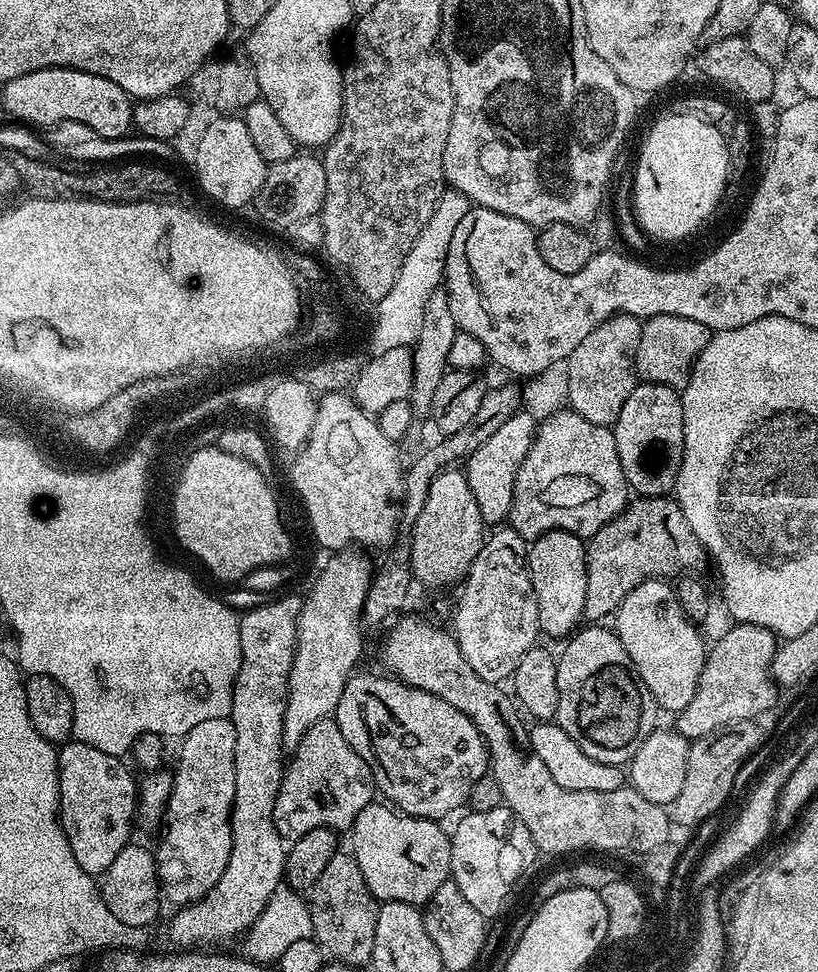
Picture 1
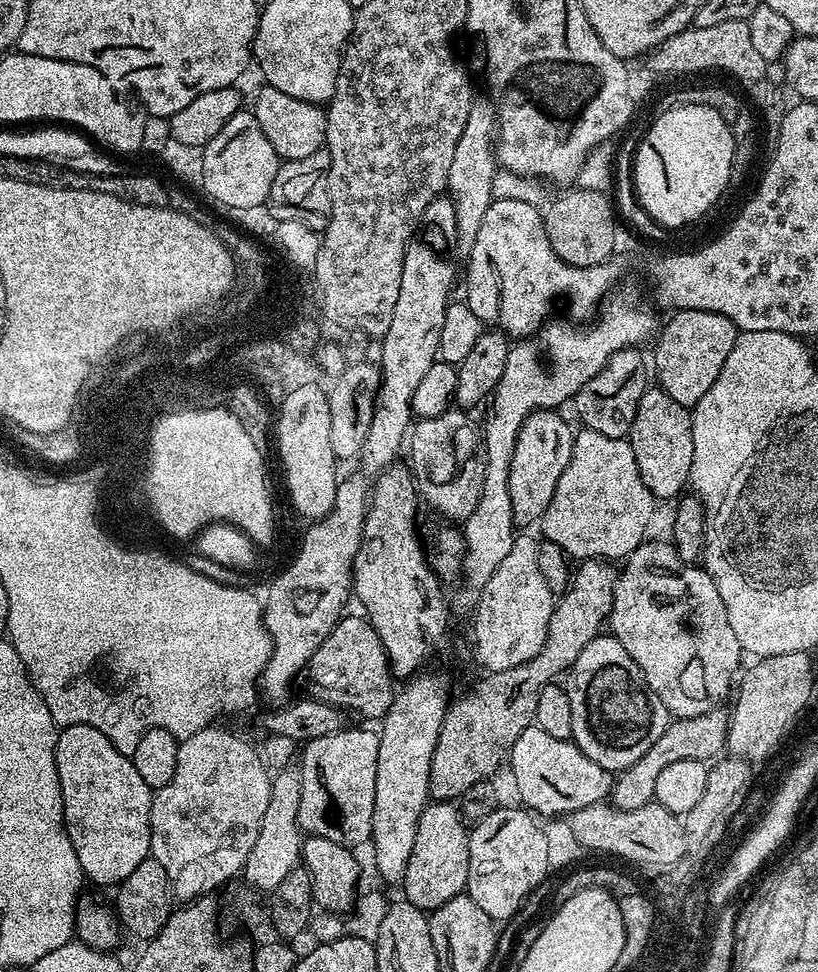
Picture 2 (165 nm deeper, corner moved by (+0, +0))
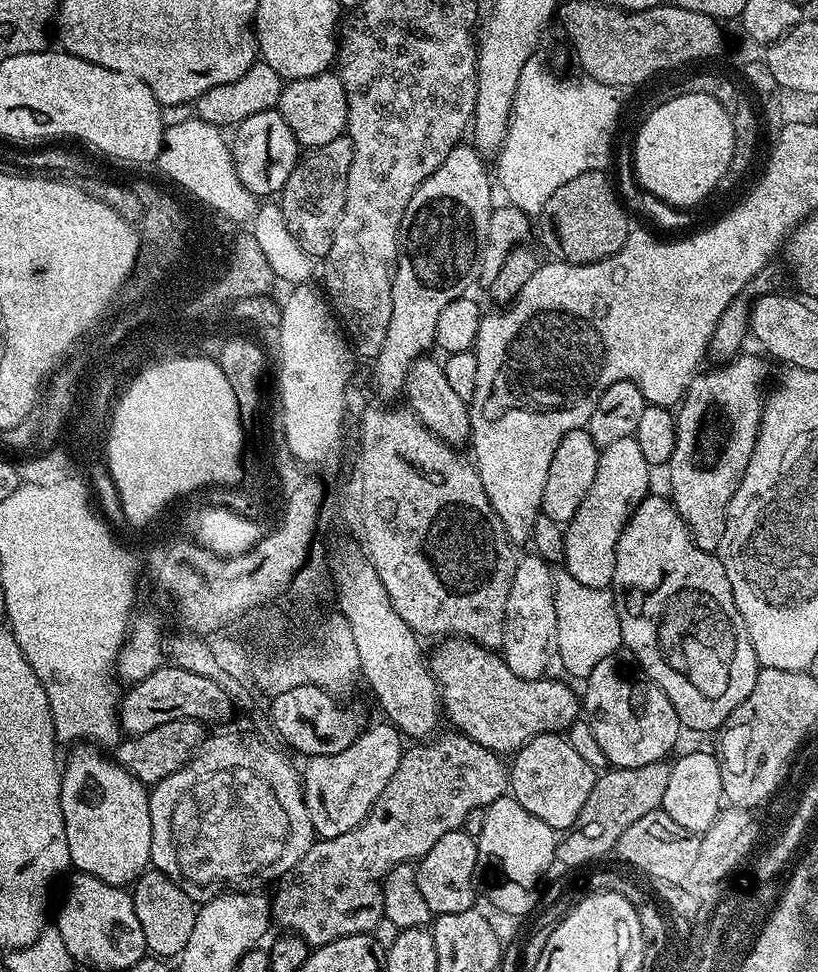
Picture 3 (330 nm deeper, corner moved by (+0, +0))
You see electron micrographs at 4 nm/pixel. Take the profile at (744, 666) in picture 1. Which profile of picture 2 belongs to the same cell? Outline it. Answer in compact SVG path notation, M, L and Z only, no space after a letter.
M718 706L706 714L698 714L698 718L673 719L666 726L666 730L662 730L662 738L658 738L658 742L654 742L654 746L650 746L650 750L646 750L646 754L638 758L638 762L634 762L615 777L611 803L622 810L636 810L638 806L646 806L653 803L658 786L658 774L662 774L662 770L670 766L670 762L708 762L719 757L725 751L728 742L728 718L729 713Z

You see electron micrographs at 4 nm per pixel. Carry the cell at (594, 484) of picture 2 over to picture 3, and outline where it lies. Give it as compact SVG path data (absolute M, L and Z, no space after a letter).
M635 436L618 438L618 442L610 442L600 448L598 458L598 470L594 474L594 486L582 498L582 506L574 514L574 518L569 520L564 528L564 558L563 567L582 586L591 588L608 588L614 578L614 566L616 565L616 547L618 538L622 538L624 527L628 525L628 520L634 514L634 510L649 495L648 472L650 465L646 462L646 457L642 455L642 446L638 446Z

